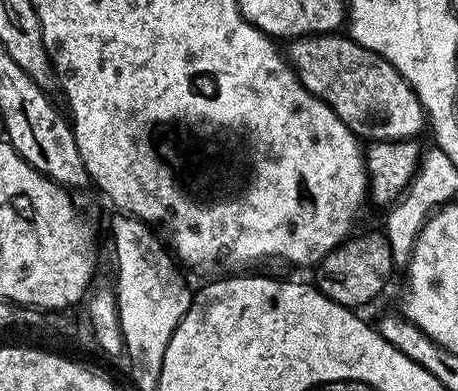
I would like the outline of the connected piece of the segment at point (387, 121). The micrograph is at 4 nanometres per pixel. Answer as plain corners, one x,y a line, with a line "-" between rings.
324,34
322,36
297,36
290,41
291,44
288,48
285,48
285,55
295,72
299,76
299,81
305,86
305,90
309,90
317,98
321,98
332,108
332,110
337,114
339,118
347,126
352,128
355,135
360,138
366,138
368,136
368,141
378,142
380,140
410,140
412,138
418,137
419,131
424,131
425,128
425,113
421,102
417,98
417,94
411,89
411,84
407,81
404,76
402,76
393,65
390,64
384,56
379,56
373,50
369,50
365,46
361,46
356,40
352,40
350,35
347,34

